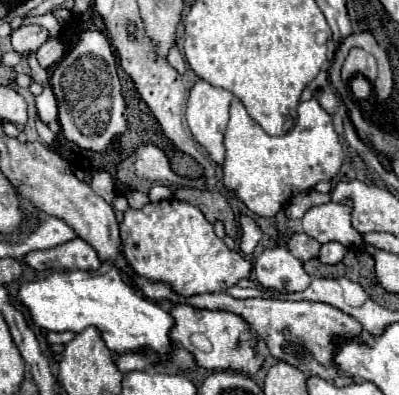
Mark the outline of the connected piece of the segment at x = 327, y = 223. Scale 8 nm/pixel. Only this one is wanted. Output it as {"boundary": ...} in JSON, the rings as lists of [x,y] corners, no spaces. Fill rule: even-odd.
{"boundary":[[[326,203],[310,207],[302,217],[302,229],[308,237],[316,239],[318,243],[338,241],[342,245],[360,247],[362,235],[352,227],[350,223],[350,205],[338,205],[338,203]]]}

